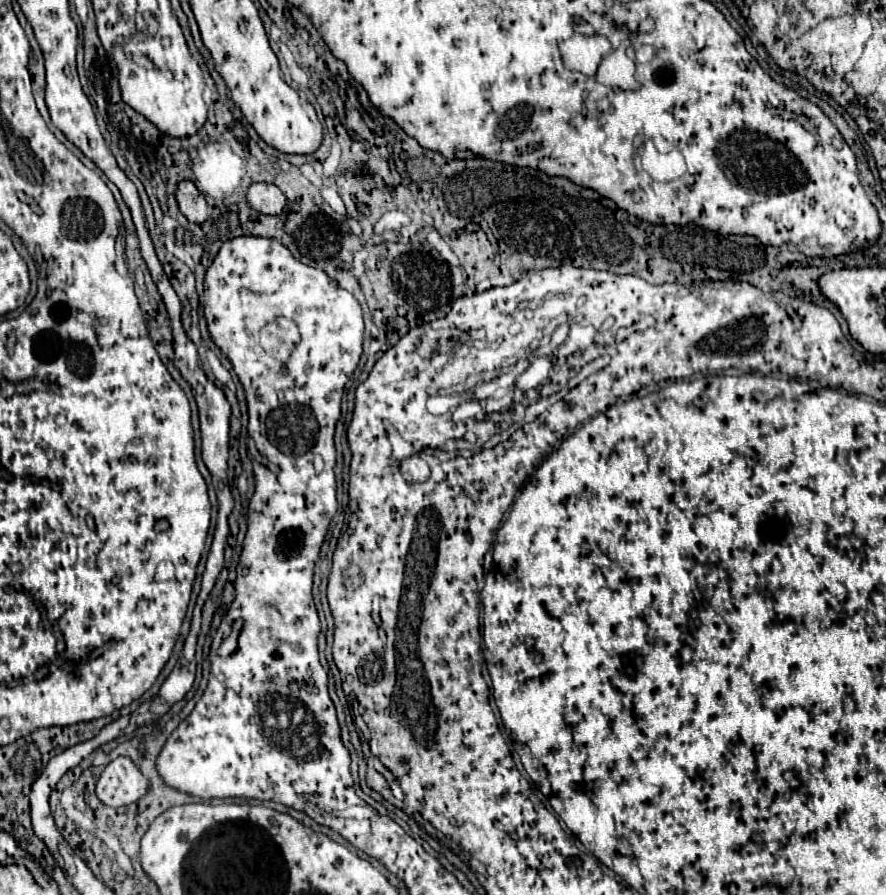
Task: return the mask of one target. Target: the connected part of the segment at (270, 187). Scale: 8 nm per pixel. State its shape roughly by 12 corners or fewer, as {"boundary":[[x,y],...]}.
{"boundary":[[268,182],[248,188],[246,200],[260,214],[280,214],[286,196]]}

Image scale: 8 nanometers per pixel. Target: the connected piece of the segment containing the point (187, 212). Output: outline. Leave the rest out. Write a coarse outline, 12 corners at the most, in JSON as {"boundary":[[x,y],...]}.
{"boundary":[[192,180],[176,184],[180,212],[196,224],[208,220],[204,194]]}

